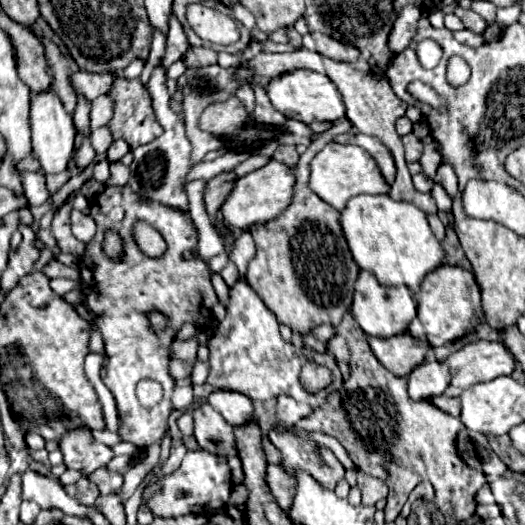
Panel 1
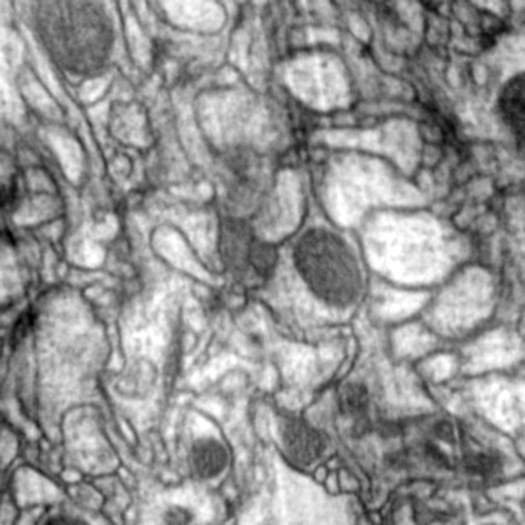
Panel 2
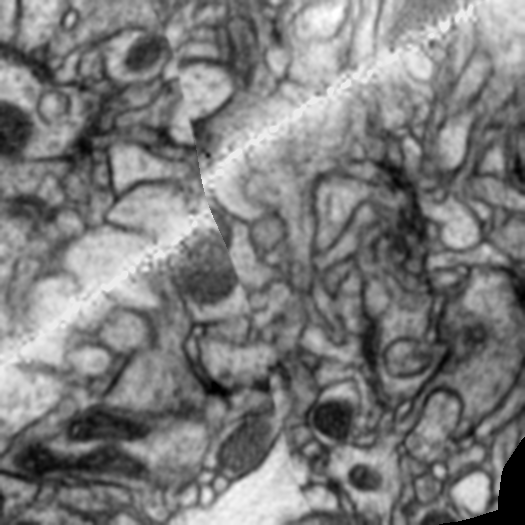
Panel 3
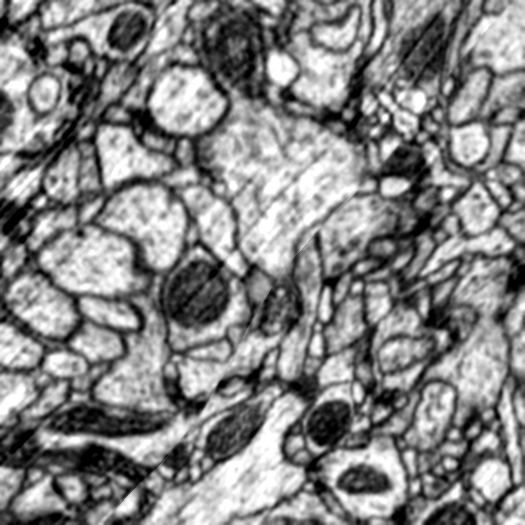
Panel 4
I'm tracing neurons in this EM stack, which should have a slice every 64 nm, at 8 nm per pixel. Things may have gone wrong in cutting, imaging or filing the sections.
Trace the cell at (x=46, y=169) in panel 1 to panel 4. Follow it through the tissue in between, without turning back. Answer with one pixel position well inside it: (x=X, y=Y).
(x=470, y=141)

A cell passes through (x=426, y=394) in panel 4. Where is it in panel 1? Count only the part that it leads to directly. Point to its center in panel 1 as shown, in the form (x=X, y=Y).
(x=82, y=453)

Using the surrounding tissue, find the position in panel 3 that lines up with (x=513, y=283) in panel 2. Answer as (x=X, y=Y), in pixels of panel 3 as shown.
(x=22, y=290)

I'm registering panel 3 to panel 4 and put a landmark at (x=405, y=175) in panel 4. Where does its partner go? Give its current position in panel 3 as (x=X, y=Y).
(x=386, y=165)

